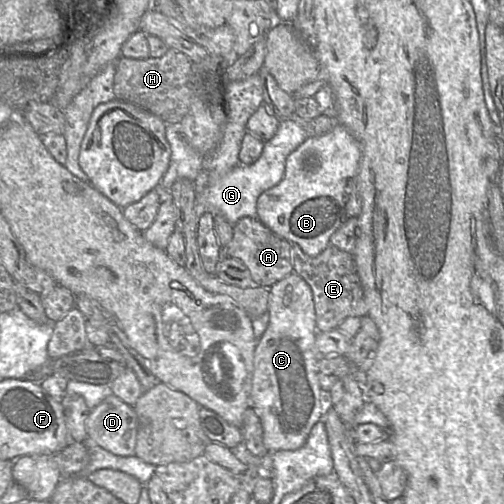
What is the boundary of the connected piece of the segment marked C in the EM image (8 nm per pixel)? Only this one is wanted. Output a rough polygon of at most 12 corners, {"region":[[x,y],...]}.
{"region":[[310,286],[268,290],[250,407],[270,453],[302,447],[332,406]]}

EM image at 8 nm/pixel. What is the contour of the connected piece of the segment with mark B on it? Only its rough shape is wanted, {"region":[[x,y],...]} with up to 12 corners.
{"region":[[307,137],[257,219],[305,254],[361,212],[357,139]]}

